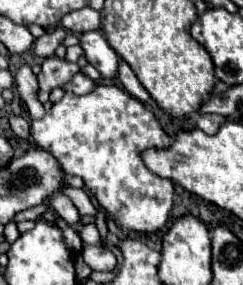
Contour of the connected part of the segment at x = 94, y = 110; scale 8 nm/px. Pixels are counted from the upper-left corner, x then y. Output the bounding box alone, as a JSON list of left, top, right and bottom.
[31,84,173,232]

